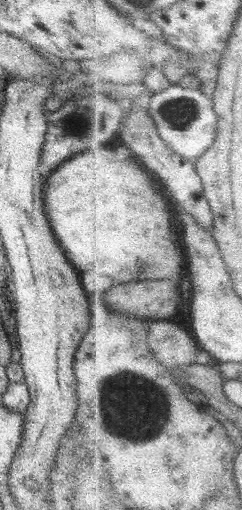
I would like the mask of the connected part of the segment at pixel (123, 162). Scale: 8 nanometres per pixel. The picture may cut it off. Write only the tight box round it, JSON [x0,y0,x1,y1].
[43,146,188,321]

